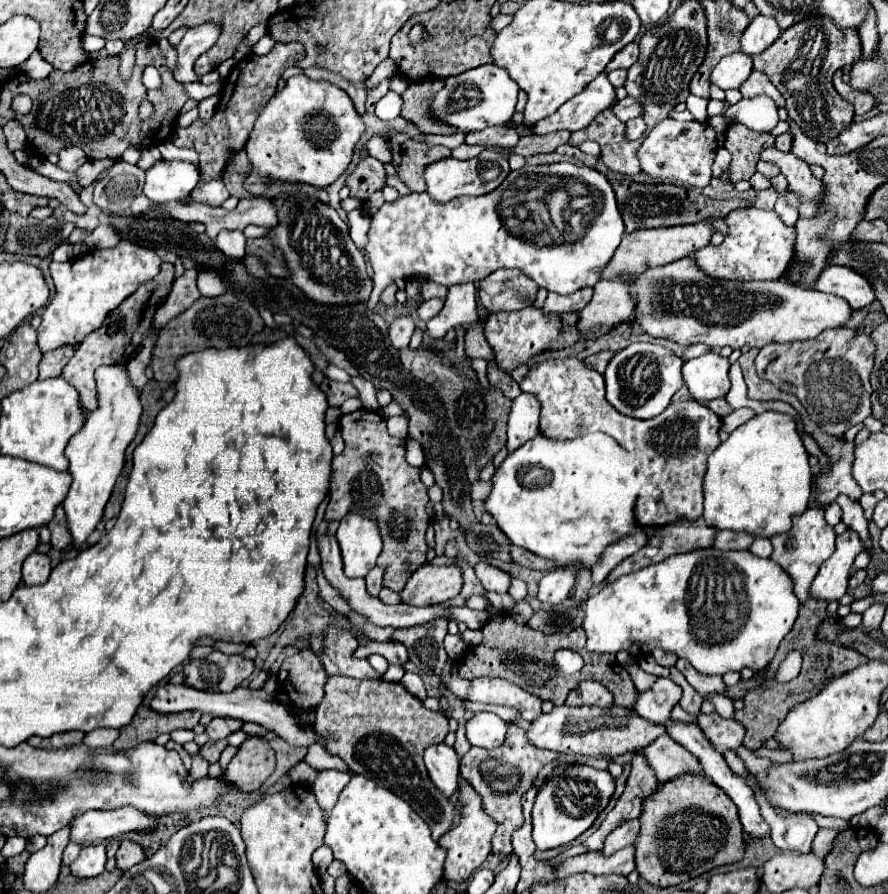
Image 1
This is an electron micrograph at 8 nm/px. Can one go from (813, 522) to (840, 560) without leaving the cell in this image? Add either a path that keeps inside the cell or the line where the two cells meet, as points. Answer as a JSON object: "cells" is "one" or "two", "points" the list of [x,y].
{"cells":"two","points":[[809,597],[810,586],[812,585],[814,578],[816,578],[816,576],[818,575],[820,566],[834,553],[835,539],[837,536]]}

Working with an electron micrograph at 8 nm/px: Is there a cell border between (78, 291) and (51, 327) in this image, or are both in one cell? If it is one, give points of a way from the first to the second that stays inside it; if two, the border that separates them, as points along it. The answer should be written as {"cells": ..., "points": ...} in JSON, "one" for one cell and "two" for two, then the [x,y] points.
{"cells":"one","points":[[73,317]]}

